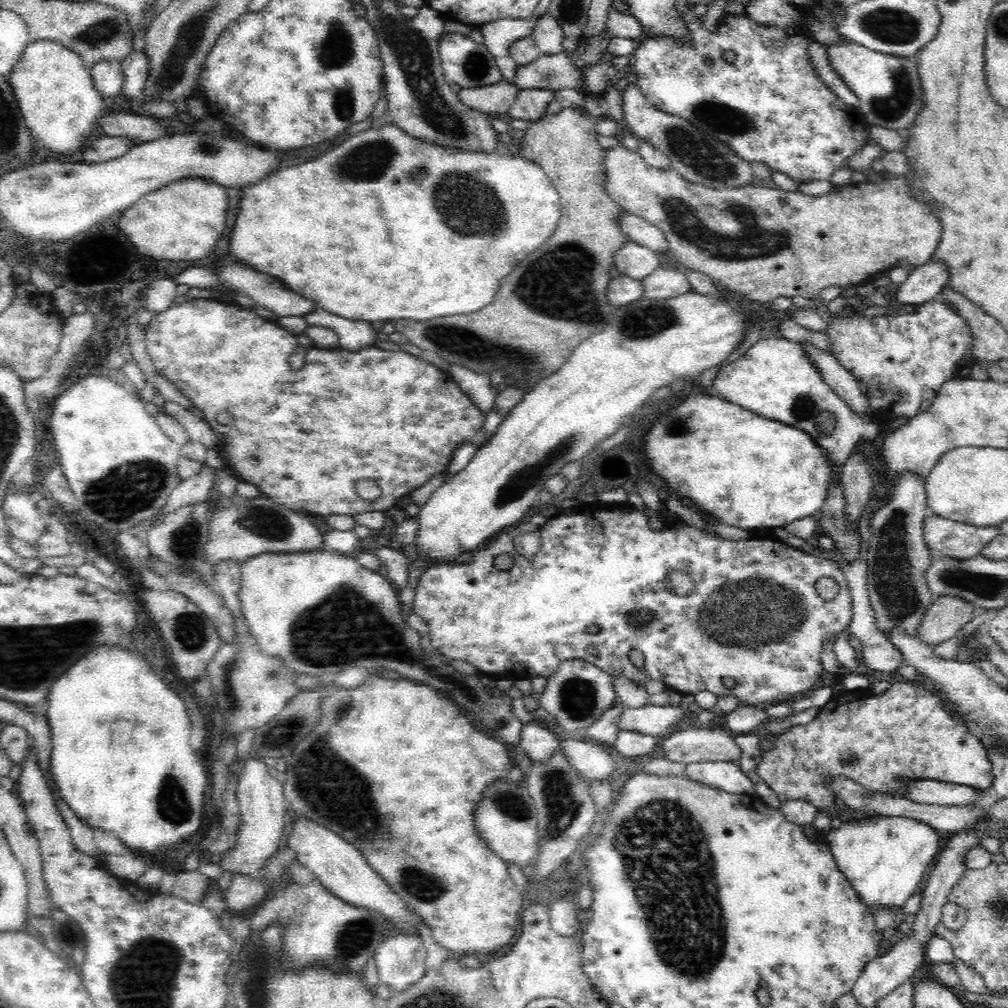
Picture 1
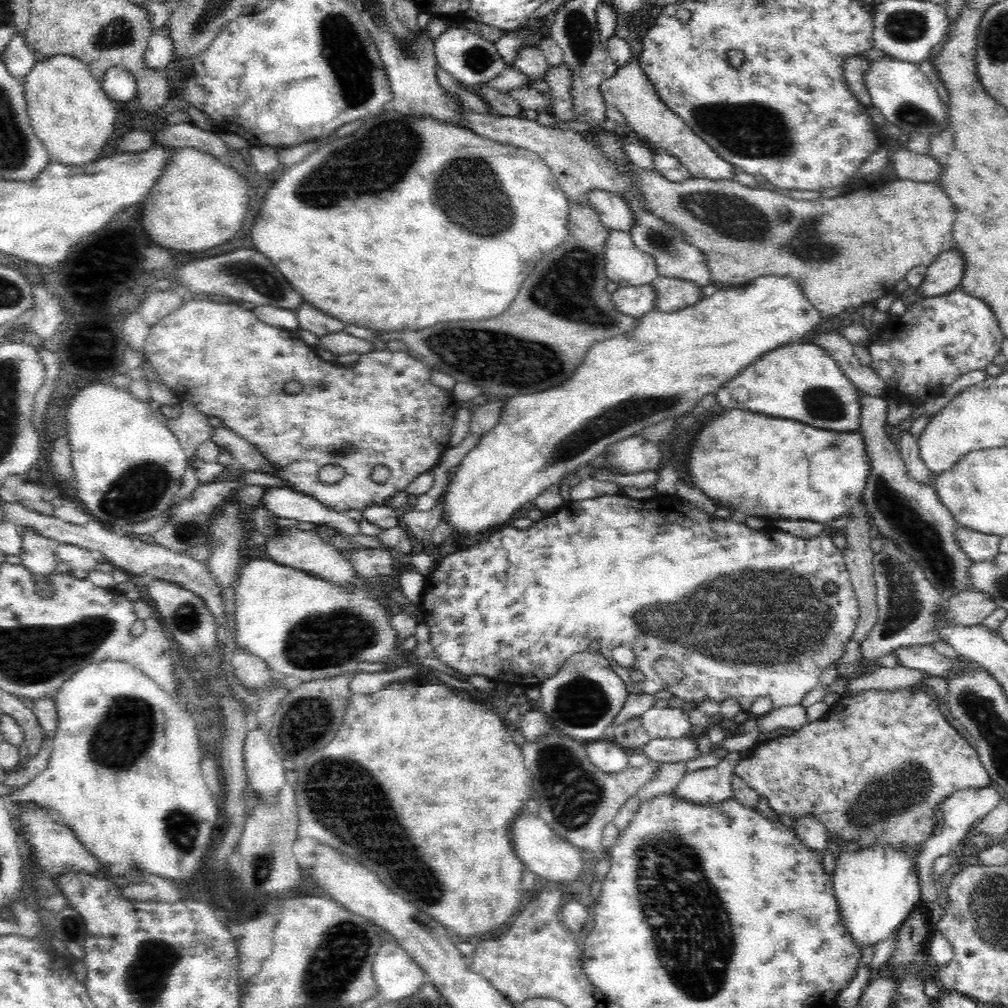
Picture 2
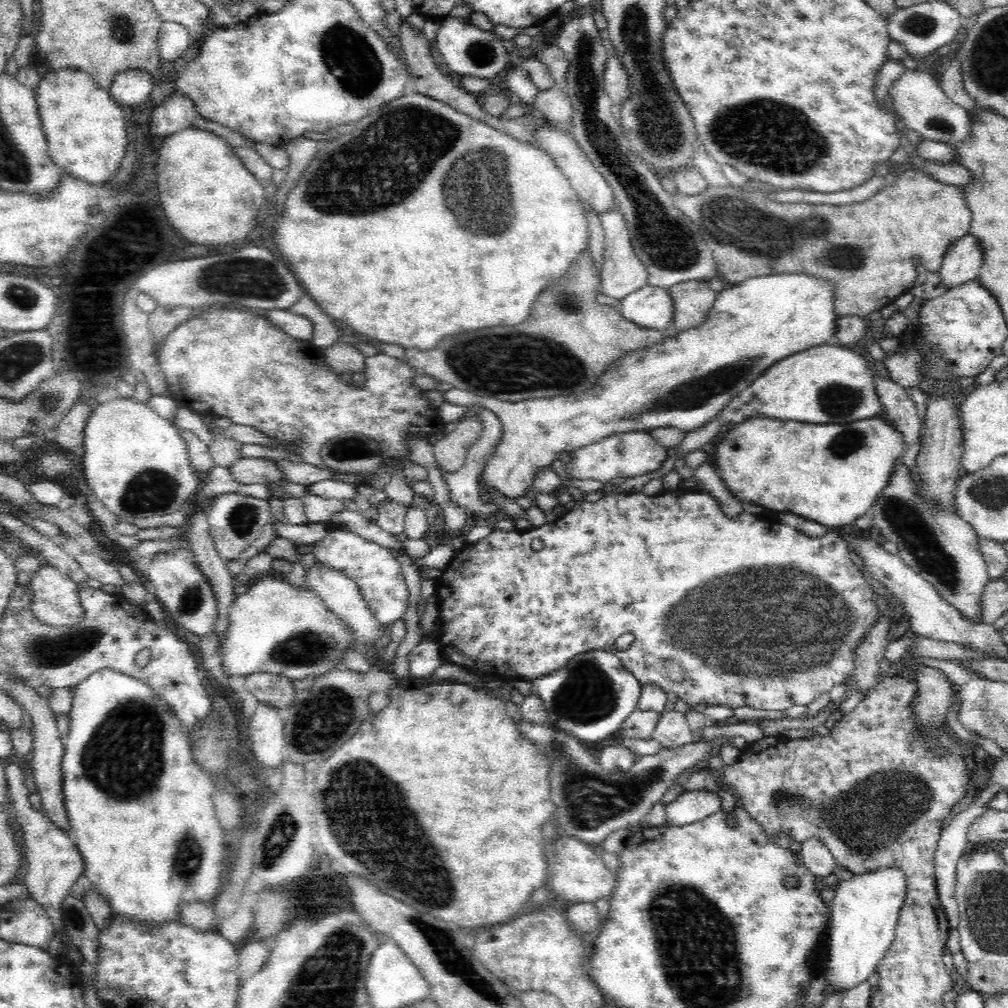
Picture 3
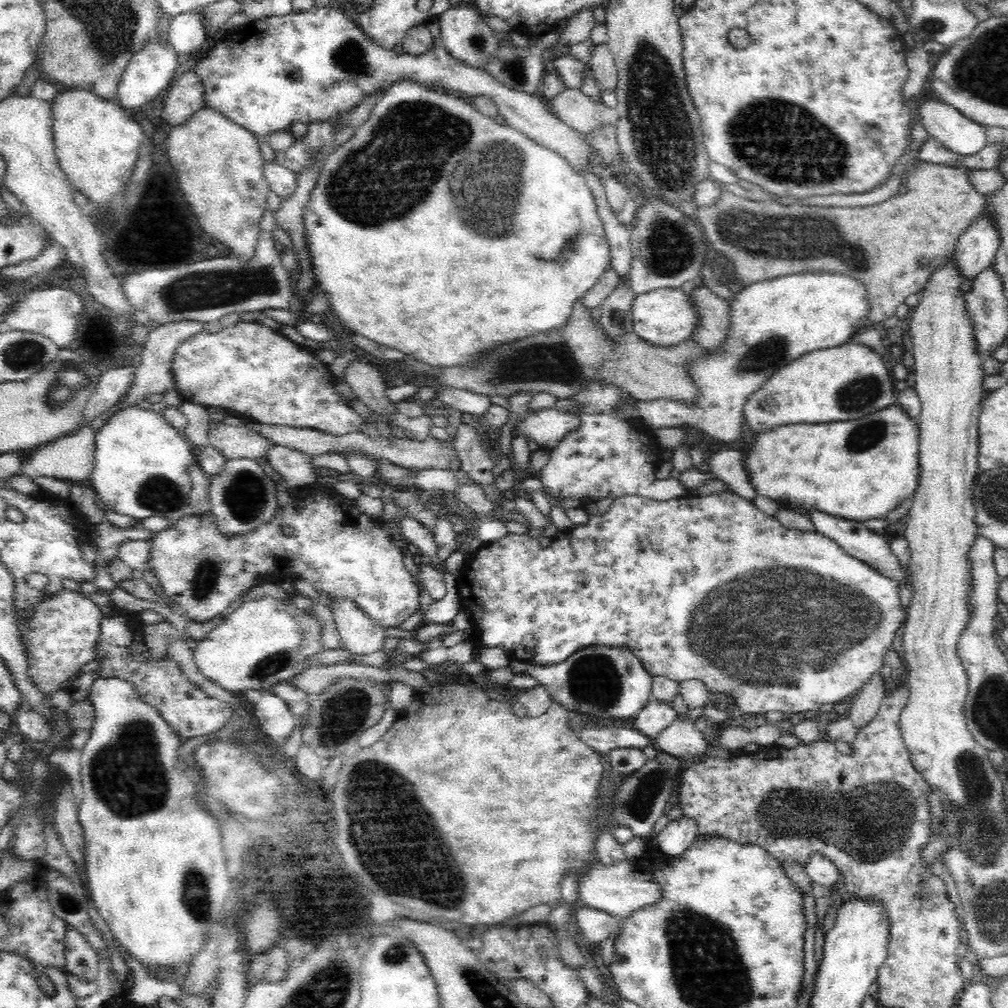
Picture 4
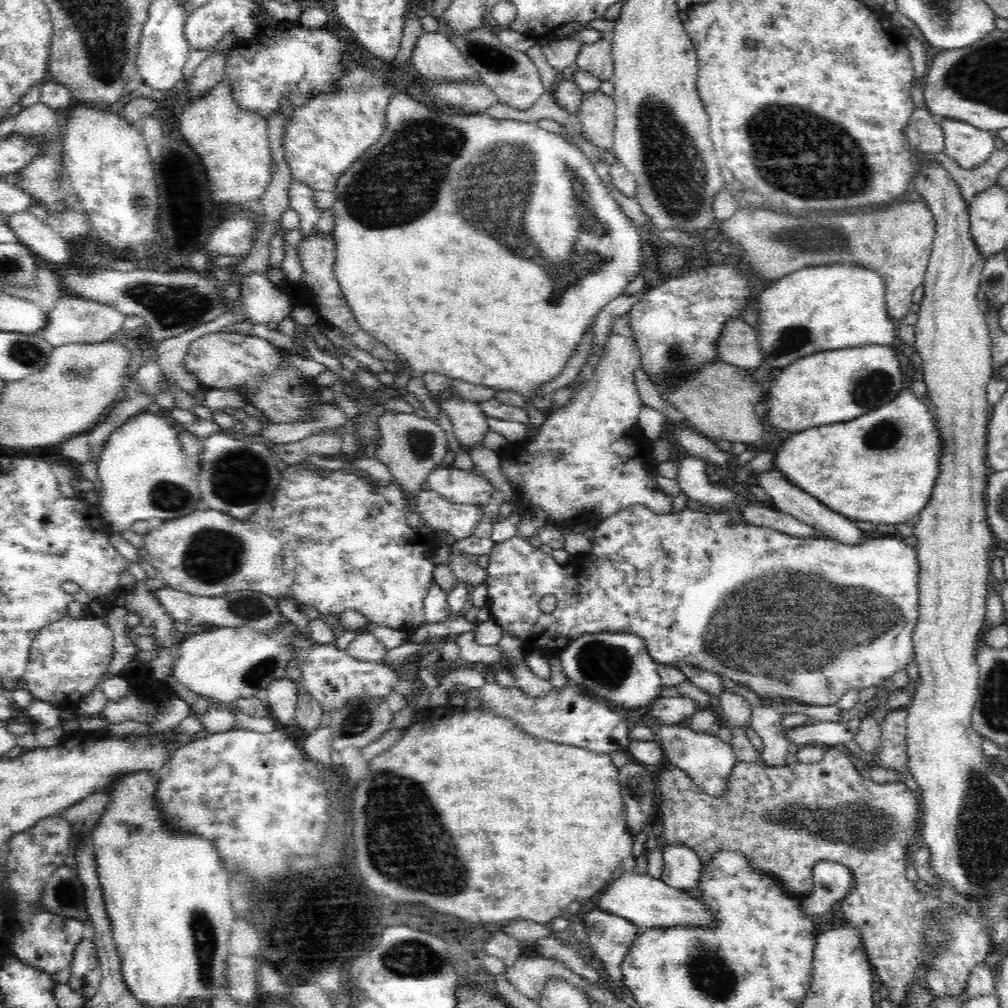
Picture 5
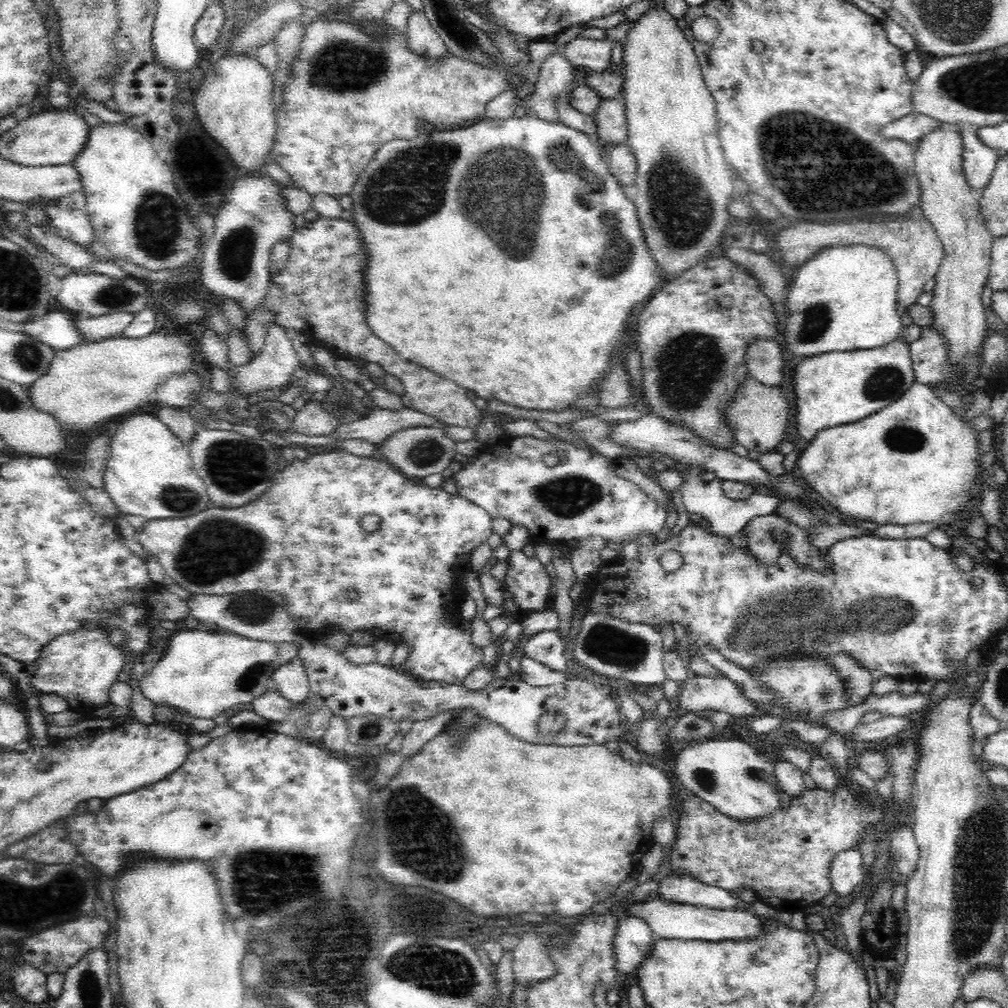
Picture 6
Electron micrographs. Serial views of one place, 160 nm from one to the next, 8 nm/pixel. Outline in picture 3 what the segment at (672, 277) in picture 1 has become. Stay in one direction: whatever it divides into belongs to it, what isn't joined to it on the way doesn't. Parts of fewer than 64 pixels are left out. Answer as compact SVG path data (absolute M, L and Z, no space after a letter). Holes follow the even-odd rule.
M689 280L668 290L674 299L673 330L686 330L704 324L717 298L717 293L706 281Z

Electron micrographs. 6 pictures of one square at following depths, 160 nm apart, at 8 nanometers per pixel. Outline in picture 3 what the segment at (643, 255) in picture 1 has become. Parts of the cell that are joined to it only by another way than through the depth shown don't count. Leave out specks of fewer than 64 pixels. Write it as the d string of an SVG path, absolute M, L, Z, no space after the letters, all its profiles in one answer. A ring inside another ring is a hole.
M614 207L611 211L600 214L604 231L604 264L602 264L601 285L599 290L610 298L617 300L612 304L615 308L619 306L620 300L626 298L628 294L640 290L648 285L649 277L647 268L643 266L640 258L636 256L631 243L631 234L626 225L626 218L622 215L619 207Z

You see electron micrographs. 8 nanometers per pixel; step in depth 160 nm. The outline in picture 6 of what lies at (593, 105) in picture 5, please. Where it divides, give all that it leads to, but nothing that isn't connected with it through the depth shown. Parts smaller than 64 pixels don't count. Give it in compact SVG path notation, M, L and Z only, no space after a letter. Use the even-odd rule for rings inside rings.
M624 97L604 98L593 116L597 123L597 141L609 147L626 144L628 139L628 121Z

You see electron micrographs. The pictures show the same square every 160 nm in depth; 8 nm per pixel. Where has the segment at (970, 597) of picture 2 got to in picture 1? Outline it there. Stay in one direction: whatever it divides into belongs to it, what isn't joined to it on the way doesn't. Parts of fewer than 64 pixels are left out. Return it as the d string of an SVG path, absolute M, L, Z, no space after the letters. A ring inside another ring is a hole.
M940 595L928 608L918 639L933 647L954 638L978 614L979 608L956 595Z

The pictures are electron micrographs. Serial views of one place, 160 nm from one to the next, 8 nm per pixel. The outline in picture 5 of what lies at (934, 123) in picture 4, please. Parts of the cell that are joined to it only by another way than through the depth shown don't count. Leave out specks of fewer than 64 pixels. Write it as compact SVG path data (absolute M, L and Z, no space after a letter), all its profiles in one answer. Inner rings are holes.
M942 118L942 131L945 137L944 154L966 170L982 166L996 151L994 136L989 131L962 120Z

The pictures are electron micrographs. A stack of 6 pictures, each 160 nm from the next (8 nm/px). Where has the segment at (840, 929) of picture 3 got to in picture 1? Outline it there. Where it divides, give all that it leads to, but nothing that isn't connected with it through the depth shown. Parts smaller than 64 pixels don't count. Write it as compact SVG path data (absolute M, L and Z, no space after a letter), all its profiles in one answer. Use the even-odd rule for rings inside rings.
M866 814L843 819L839 828L832 828L825 836L838 868L857 892L861 903L869 910L876 912L878 906L894 908L894 910L903 908L906 901L914 894L914 890L918 888L918 884L924 876L924 870L928 868L928 864L934 860L934 856L940 850L940 842L938 842L940 834L942 833L936 831L929 824L913 818Z

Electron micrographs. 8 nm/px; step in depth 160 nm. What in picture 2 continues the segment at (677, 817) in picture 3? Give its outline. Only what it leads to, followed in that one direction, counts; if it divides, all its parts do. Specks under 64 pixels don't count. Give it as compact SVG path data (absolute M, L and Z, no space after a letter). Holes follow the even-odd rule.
M730 751L721 755L717 765L712 768L696 770L684 774L682 782L673 794L692 804L720 804L734 797L732 779L735 767L741 762L740 753Z

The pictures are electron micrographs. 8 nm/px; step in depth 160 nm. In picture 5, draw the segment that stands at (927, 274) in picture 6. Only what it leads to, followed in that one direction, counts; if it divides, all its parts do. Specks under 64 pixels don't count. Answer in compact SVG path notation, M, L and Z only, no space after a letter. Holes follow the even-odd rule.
M920 198L918 201L914 201L913 203L903 199L899 201L894 201L890 203L890 206L884 205L884 208L877 211L871 211L866 214L850 214L850 216L830 216L830 212L810 212L810 216L804 216L804 218L794 218L794 216L786 216L786 214L780 214L780 212L784 212L782 210L776 210L775 208L770 208L769 206L765 207L754 207L742 204L736 212L732 214L728 220L722 220L721 232L723 234L719 235L720 239L726 239L728 243L732 245L732 248L738 247L741 251L745 259L748 261L750 266L752 266L752 272L760 280L768 281L768 282L776 282L778 278L782 278L791 272L800 270L800 268L806 268L816 265L826 265L826 264L854 264L854 265L864 265L864 267L870 267L872 269L876 269L882 277L884 277L884 281L886 284L886 310L888 311L888 317L890 319L897 318L902 319L906 314L908 314L910 310L910 306L912 306L912 294L916 288L920 285L923 285L925 282L925 274L926 270L928 270L928 263L931 257L931 252L933 249L933 242L935 239L935 228L936 223L933 219L933 214L930 212L928 205L925 203L923 198Z

